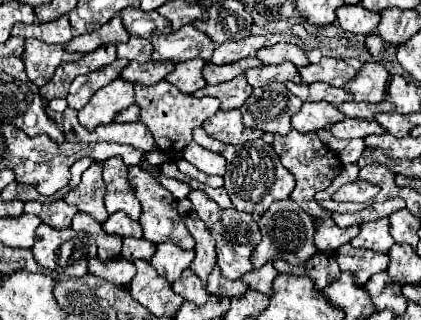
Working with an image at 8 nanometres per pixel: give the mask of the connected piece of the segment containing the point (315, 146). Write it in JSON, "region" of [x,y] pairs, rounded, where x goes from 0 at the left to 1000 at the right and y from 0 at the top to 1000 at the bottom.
{"region":[[[691,406],[682,425],[653,425],[653,444],[648,444],[648,463],[658,475],[658,488],[667,494],[667,513],[701,550],[705,575],[701,575],[701,594],[691,600],[691,625],[701,625],[724,663],[734,663],[739,675],[748,681],[786,681],[786,663],[767,656],[753,631],[748,631],[748,606],[767,588],[777,588],[796,556],[800,544],[810,538],[810,500],[805,488],[781,469],[753,419],[715,419],[705,406]]]}

